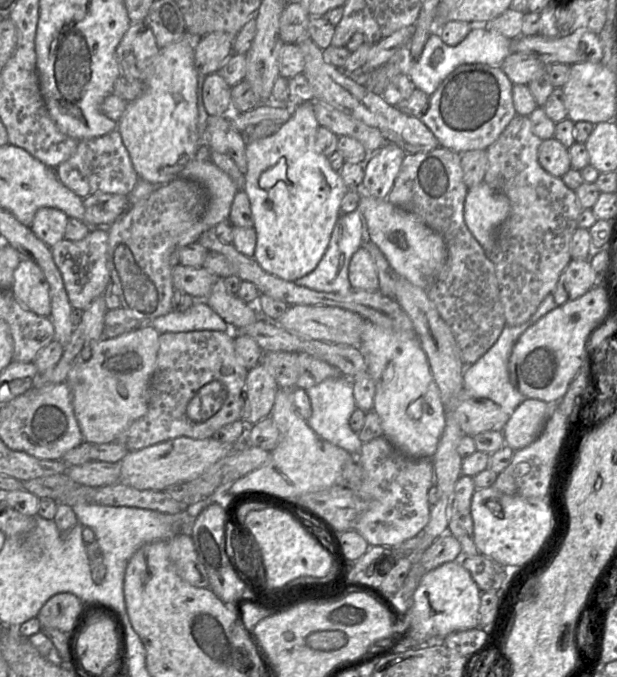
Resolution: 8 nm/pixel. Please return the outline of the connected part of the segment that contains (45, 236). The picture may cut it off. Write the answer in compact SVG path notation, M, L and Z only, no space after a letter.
M42 207L37 210L30 228L50 248L65 238L69 217L61 210Z

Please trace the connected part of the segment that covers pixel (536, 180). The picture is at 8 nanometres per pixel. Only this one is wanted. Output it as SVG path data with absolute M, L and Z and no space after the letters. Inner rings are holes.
M516 114L499 135L499 137L486 149L488 167L483 181L493 190L503 193L510 202L510 213L507 219L497 228L495 232L495 245L493 246L492 252L487 254L487 256L484 249L481 247L476 238L471 234L464 221L464 202L468 192L468 187L463 180L460 153L438 146L437 148L428 152L406 154L402 161L398 175L394 181L393 187L387 197L387 200L391 204L416 214L427 226L439 233L446 243L446 262L437 275L435 282L432 283L426 291L430 300L435 304L442 319L452 329L458 348L460 350L461 359L465 366L471 366L479 358L481 358L495 344L506 325L514 327L528 321L530 317L536 312L545 297L550 293L553 293L561 273L572 260L570 253L570 242L574 231L578 227L578 216L582 211L582 207L578 202L575 191L568 188L561 178L549 174L539 164L538 148L542 141L543 140L534 134L529 116Z

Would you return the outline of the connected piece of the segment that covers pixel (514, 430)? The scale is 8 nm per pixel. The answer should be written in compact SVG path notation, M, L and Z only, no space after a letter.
M525 399L510 415L502 431L506 445L518 451L534 442L550 417L551 406L539 399Z

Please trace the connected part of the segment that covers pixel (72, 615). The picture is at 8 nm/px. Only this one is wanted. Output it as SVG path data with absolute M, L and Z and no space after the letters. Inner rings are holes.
M58 593L42 606L36 618L41 628L54 628L66 634L71 630L82 603L71 593Z

